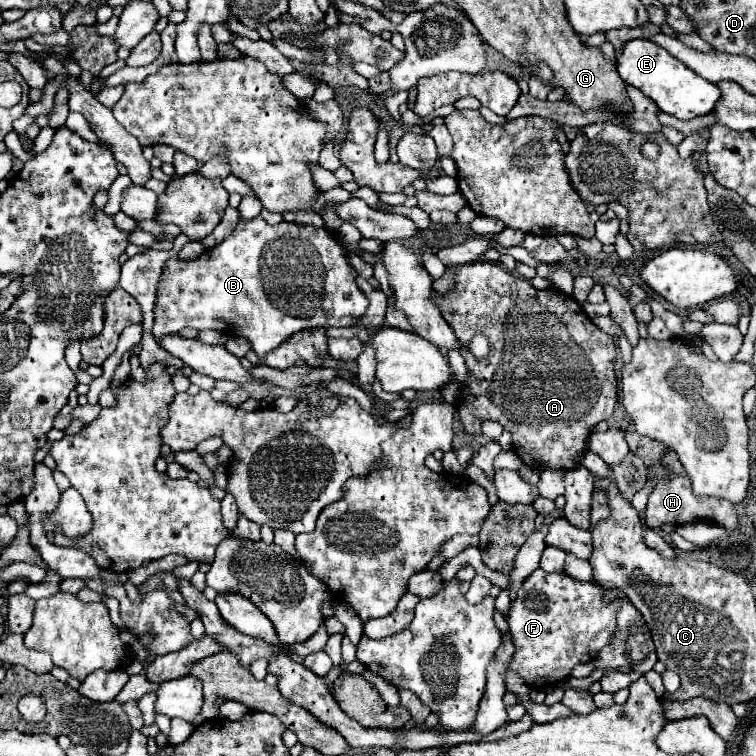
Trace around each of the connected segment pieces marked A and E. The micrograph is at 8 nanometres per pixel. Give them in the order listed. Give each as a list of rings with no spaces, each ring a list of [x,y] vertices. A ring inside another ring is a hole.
[[[475,261],[459,267],[455,289],[447,295],[438,295],[432,290],[431,297],[437,301],[441,315],[455,331],[461,345],[459,353],[463,355],[471,373],[471,381],[465,389],[461,389],[461,397],[455,405],[463,421],[463,431],[467,435],[479,435],[479,423],[483,419],[491,419],[511,431],[513,451],[527,467],[539,471],[571,471],[579,467],[583,461],[581,457],[587,453],[591,429],[599,421],[609,421],[617,403],[615,339],[593,325],[583,307],[571,295],[555,287],[535,289],[527,279],[507,273],[503,267],[493,263]],[[477,331],[489,337],[491,353],[487,359],[475,359],[467,349]]]
[[[633,39],[623,47],[623,53],[617,55],[617,71],[627,85],[637,87],[649,99],[657,103],[657,107],[669,115],[677,115],[679,119],[693,119],[697,115],[707,115],[715,109],[721,99],[721,91],[717,85],[709,83],[701,75],[695,75],[685,63],[677,57],[669,55],[657,43],[649,39]]]

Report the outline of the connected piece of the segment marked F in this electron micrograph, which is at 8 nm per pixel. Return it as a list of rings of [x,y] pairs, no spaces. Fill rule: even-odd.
[[[535,569],[517,591],[517,597],[509,611],[509,631],[513,635],[515,653],[511,659],[511,669],[519,673],[529,687],[545,687],[569,677],[577,663],[591,663],[599,651],[611,643],[617,629],[617,611],[621,609],[621,599],[605,601],[605,587],[591,581],[579,581],[565,573],[547,573]]]

